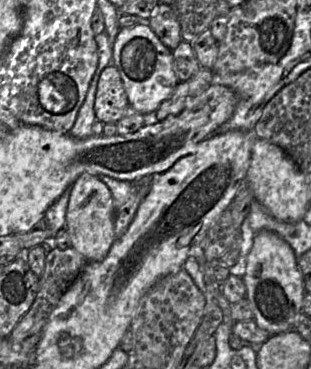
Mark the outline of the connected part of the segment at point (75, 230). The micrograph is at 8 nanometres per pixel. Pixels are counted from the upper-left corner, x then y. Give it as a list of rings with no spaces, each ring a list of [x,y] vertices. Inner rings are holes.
[[[84,173],[69,188],[69,199],[65,214],[65,229],[71,246],[88,262],[102,261],[116,239],[112,194],[97,176]]]

